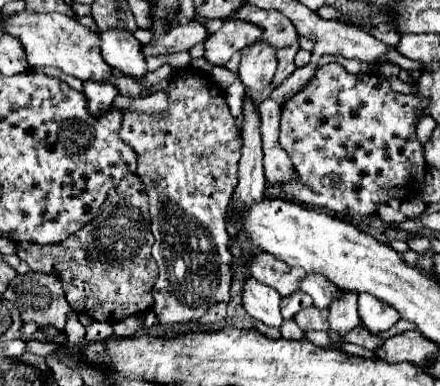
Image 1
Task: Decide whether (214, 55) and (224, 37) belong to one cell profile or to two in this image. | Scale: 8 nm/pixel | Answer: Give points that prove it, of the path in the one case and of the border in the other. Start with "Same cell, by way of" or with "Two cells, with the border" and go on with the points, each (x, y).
Same cell, by way of (220, 46)

